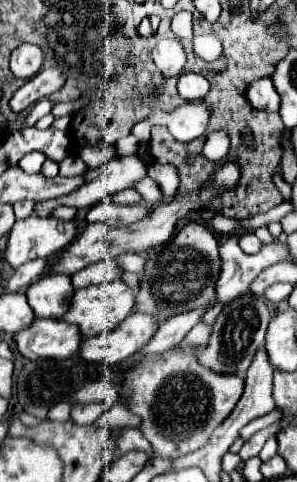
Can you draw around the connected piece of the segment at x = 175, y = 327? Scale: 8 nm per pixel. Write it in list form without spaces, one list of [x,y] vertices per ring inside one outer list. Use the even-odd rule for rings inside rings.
[[[207,306],[205,310],[191,310],[191,312],[185,312],[185,314],[175,314],[175,316],[167,318],[167,320],[163,320],[161,326],[159,326],[159,332],[157,332],[157,334],[151,338],[151,342],[141,350],[141,354],[143,354],[143,356],[147,356],[147,354],[161,354],[161,352],[169,350],[171,346],[179,344],[179,342],[185,338],[185,334],[187,334],[195,324],[199,324],[199,322],[203,320],[203,316],[205,316],[205,312],[207,312],[209,308],[211,308],[211,306]]]

